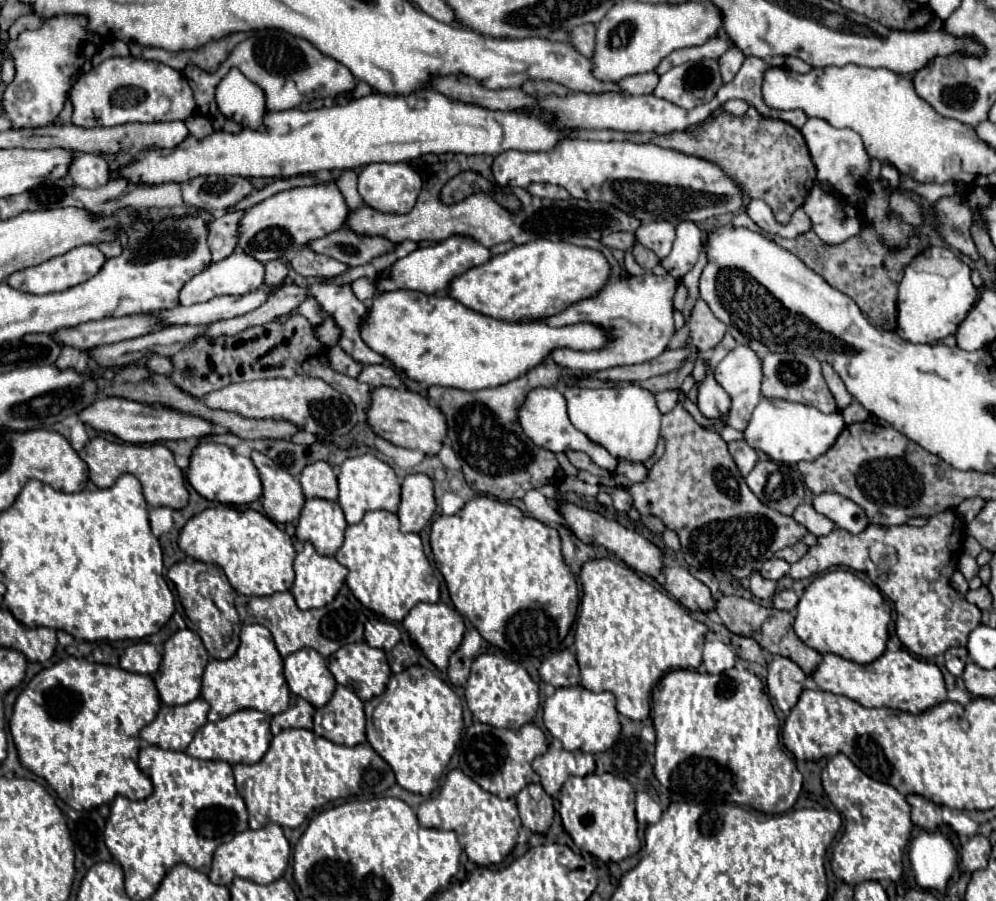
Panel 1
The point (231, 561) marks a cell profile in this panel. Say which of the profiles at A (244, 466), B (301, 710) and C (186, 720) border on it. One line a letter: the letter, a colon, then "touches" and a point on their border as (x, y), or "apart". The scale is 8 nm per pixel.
A: touches (228, 504)
B: apart
C: apart

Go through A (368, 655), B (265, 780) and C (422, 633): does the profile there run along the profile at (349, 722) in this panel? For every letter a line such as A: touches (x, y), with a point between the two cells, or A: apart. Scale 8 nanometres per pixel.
A: touches (352, 691)
B: touches (334, 741)
C: apart

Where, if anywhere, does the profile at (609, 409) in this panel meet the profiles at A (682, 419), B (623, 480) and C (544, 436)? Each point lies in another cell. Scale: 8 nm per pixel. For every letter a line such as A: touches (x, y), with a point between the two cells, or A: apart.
A: touches (660, 425)
B: touches (631, 461)
C: touches (581, 431)

